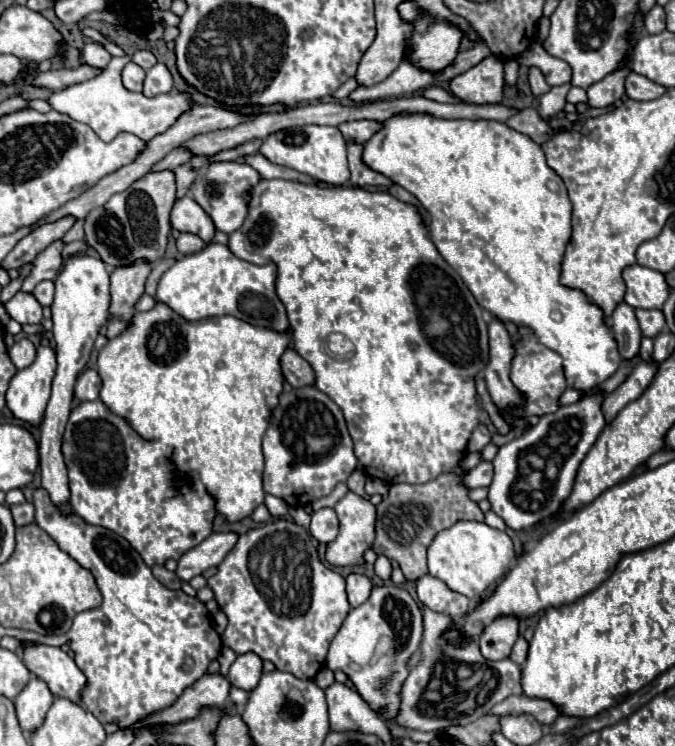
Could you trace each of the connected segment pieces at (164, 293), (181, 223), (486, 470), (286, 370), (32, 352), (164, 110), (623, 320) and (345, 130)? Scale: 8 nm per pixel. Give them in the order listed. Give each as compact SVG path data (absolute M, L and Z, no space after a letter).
M206 244L200 252L176 260L160 278L156 300L170 306L186 320L204 320L212 316L236 316L254 326L268 326L272 330L286 330L288 318L284 304L274 290L276 266L272 262L256 266L236 258L228 246Z
M190 196L178 198L174 202L174 208L172 208L172 228L180 230L180 232L196 234L204 242L210 242L210 238L216 232L212 220L206 216L206 212Z
M480 462L476 468L472 468L468 474L460 478L460 486L464 488L482 488L492 482L492 464L490 462Z
M288 348L284 352L280 364L282 364L282 374L284 374L284 378L286 378L286 382L290 386L304 388L304 386L314 384L316 376L314 376L312 368L310 368L310 364L298 352L294 352L294 350Z
M22 338L22 340L18 340L18 342L10 348L10 358L12 358L14 366L16 366L18 370L22 370L22 368L26 368L26 366L30 366L30 364L34 362L34 358L36 358L36 348L34 348L34 344L32 344L28 338Z
M128 54L120 58L112 58L112 62L104 68L100 76L82 84L68 86L60 92L52 92L48 104L52 106L52 110L66 114L72 120L88 124L104 142L112 142L120 132L130 132L144 142L152 140L152 136L166 132L184 112L188 112L194 106L194 102L188 92L178 92L178 90L158 94L152 98L144 96L142 92L126 90L122 84L121 71L130 60L132 58Z
M622 302L612 318L610 318L610 328L614 334L614 340L618 344L618 352L622 360L632 360L638 356L640 352L640 328L638 328L638 320L634 316L634 308L628 306L626 302Z
M360 120L360 122L344 122L340 126L342 136L346 138L346 142L354 142L354 144L364 144L376 130L380 130L380 122L372 122L372 120Z

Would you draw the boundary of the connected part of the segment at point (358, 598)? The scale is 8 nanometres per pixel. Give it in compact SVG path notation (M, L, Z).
M348 574L346 576L346 592L350 606L360 606L372 590L372 582L364 574Z

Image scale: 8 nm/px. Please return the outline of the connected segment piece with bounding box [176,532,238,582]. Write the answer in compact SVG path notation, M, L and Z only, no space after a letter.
M236 532L210 534L202 544L192 548L178 560L178 568L176 568L178 578L188 582L190 578L200 576L204 570L218 566L224 560L224 556L234 548L236 540L238 540Z

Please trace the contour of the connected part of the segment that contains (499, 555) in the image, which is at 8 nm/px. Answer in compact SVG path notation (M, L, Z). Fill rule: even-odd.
M456 522L438 532L428 546L428 572L442 580L450 590L476 600L494 586L516 560L512 540L506 532L490 528L484 522Z

